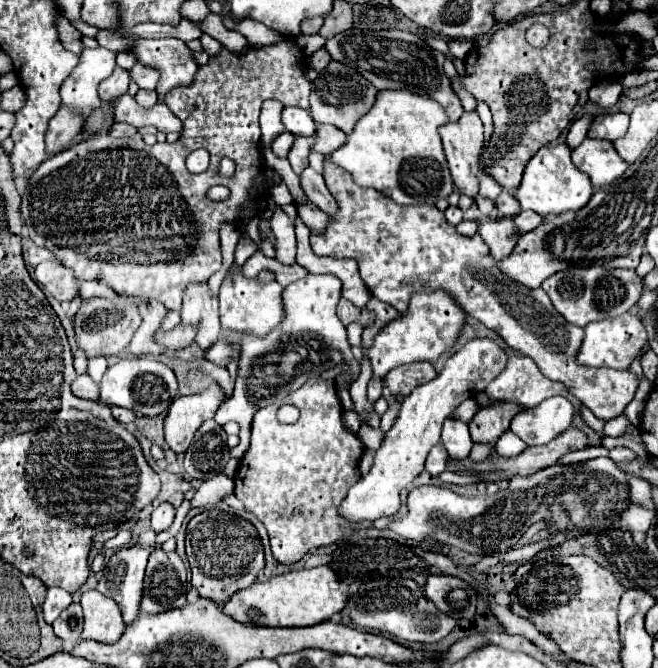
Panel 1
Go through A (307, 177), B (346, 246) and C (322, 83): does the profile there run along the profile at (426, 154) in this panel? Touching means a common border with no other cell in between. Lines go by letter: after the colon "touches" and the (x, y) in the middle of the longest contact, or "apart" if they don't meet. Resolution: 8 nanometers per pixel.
A: apart
B: touches (374, 188)
C: touches (365, 113)

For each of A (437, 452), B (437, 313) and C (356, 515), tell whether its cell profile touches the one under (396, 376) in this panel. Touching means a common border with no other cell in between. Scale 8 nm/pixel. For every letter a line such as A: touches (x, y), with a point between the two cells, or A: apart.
A: apart
B: touches (407, 363)
C: touches (422, 383)

